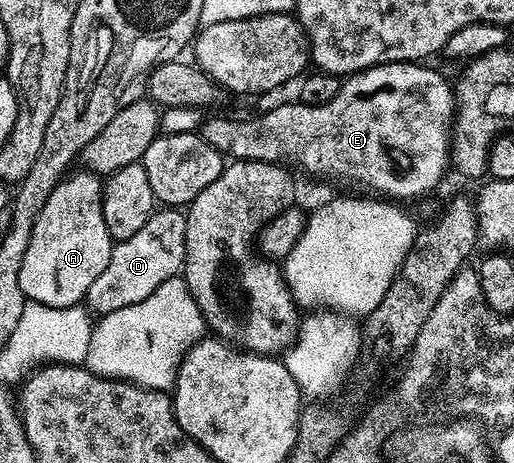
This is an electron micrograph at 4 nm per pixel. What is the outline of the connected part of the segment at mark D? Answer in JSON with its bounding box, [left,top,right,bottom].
[84,206,185,316]

